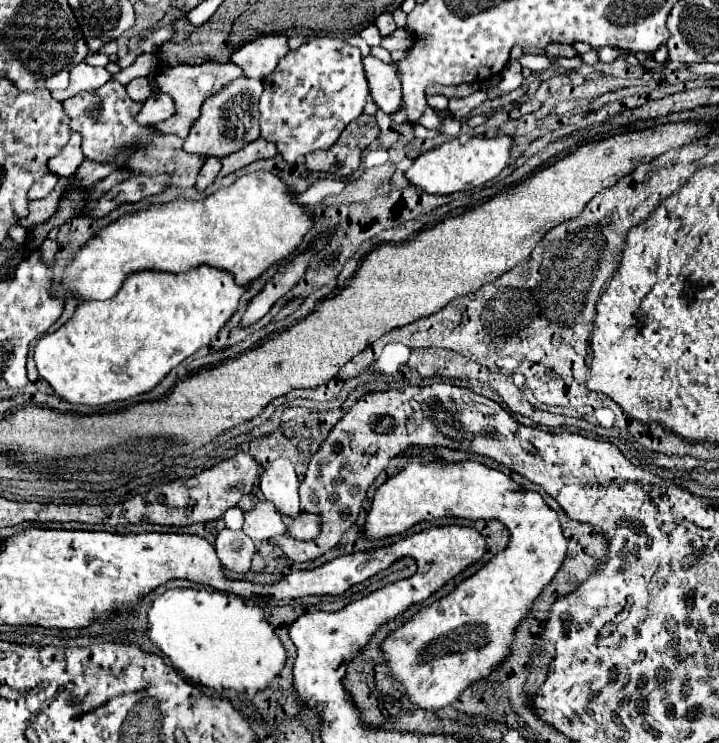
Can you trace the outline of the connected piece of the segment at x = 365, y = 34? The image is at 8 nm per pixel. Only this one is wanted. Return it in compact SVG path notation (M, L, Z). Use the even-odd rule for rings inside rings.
M368 25L366 29L362 29L362 31L360 31L360 37L362 37L370 47L380 45L380 41L382 41L382 37L380 37L380 33L378 33L376 25Z

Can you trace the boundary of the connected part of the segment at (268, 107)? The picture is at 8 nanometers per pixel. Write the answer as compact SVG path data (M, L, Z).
M312 37L304 41L296 51L290 51L262 83L262 137L272 141L284 161L290 163L312 151L330 149L344 127L362 113L370 99L360 49L336 37Z

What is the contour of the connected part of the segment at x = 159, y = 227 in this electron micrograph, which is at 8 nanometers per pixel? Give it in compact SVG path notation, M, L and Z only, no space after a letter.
M262 171L250 173L240 177L234 185L218 189L216 193L212 193L202 201L176 199L174 203L168 205L152 205L146 211L120 217L118 221L96 233L90 239L90 243L82 251L78 251L74 261L68 263L64 271L66 287L70 289L70 293L74 293L74 297L80 297L84 301L86 299L102 301L114 297L130 273L144 269L180 273L200 265L210 265L228 271L230 275L234 275L236 283L244 287L260 279L260 275L266 269L292 255L312 227L314 227L312 213L308 213L304 205L296 203L292 189L280 177Z

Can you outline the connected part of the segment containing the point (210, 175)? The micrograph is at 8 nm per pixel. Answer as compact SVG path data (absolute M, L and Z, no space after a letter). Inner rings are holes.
M208 157L206 163L202 165L200 173L198 173L198 179L196 179L196 185L194 185L194 187L196 187L198 191L204 191L208 185L214 183L218 171L220 171L220 159L216 159L216 157Z

